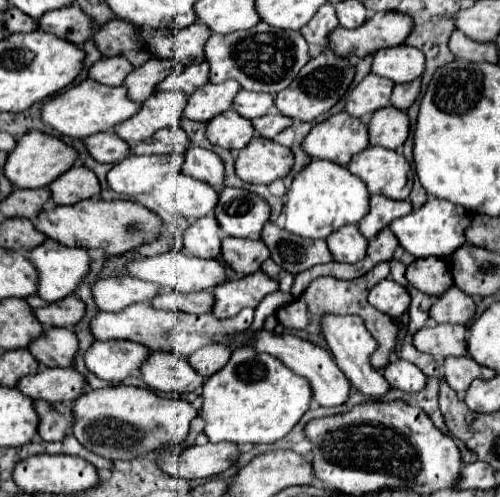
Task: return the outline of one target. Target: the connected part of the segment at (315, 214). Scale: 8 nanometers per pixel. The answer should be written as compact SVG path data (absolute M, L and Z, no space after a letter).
M312 159L294 177L284 199L284 229L306 239L326 239L346 223L356 225L368 213L366 185L346 167L324 159Z

